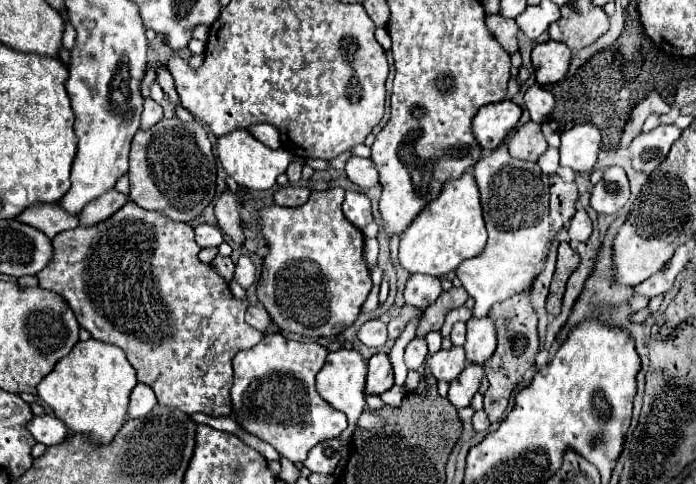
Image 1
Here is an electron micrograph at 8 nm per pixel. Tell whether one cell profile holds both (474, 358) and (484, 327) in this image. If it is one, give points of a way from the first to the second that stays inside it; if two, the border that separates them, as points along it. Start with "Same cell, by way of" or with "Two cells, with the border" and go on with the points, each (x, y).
Same cell, by way of (475, 358), (477, 343)

